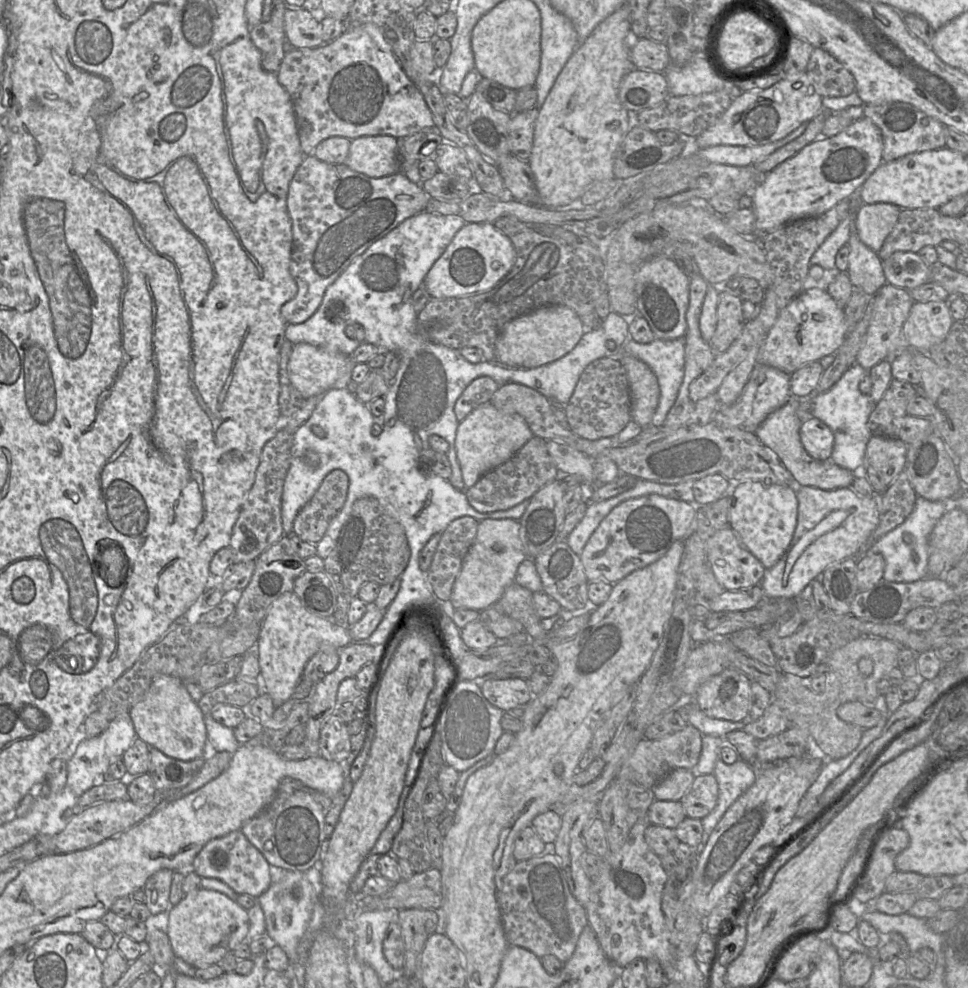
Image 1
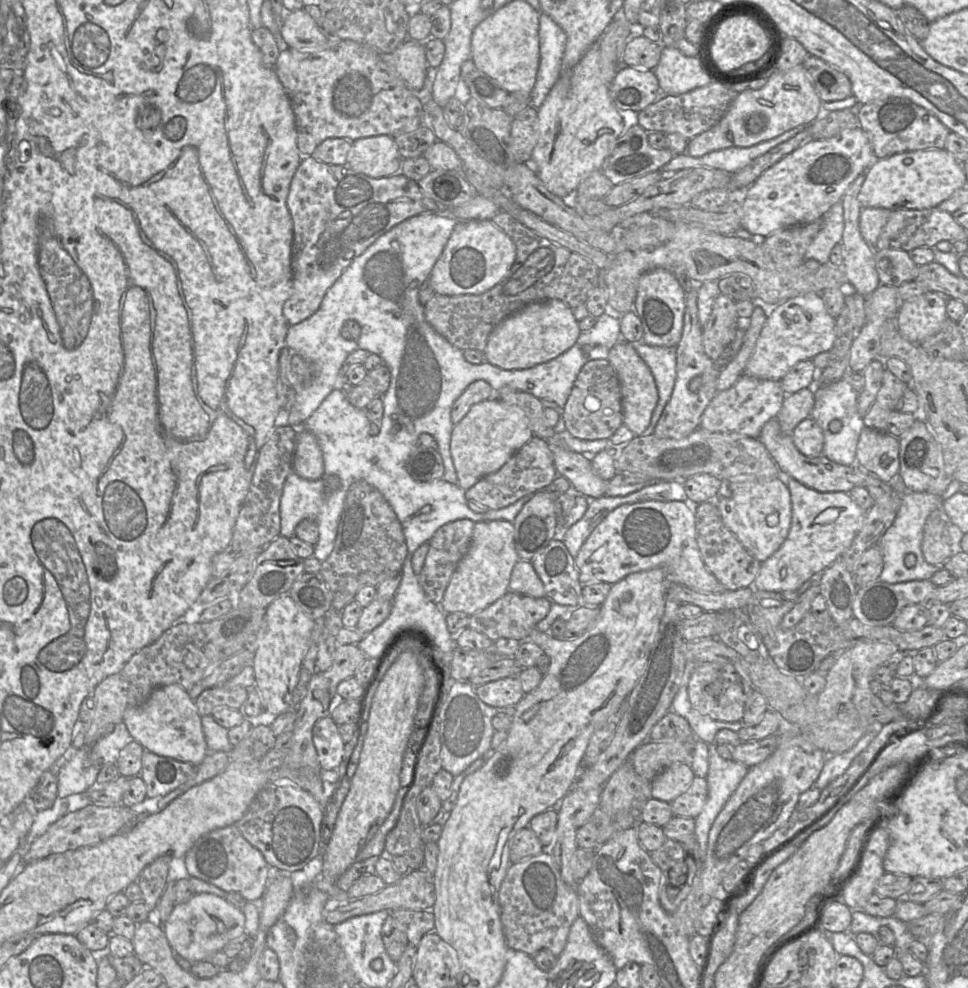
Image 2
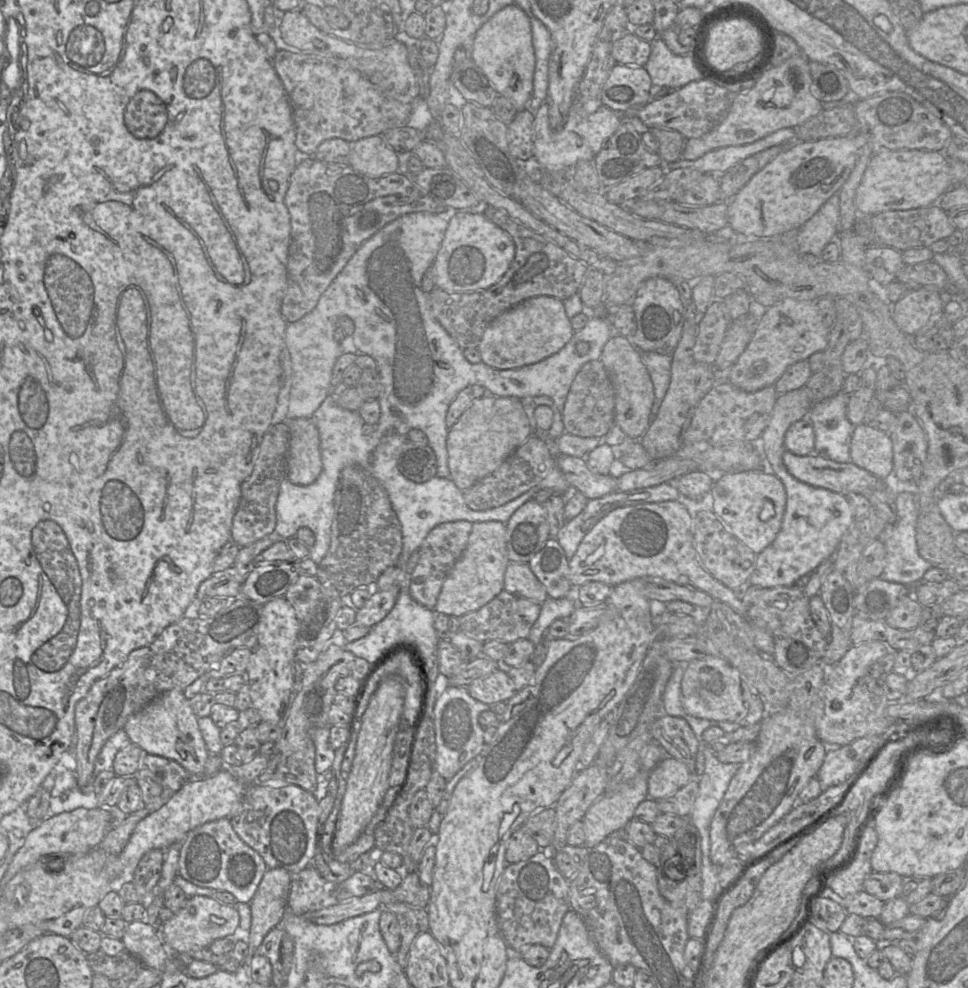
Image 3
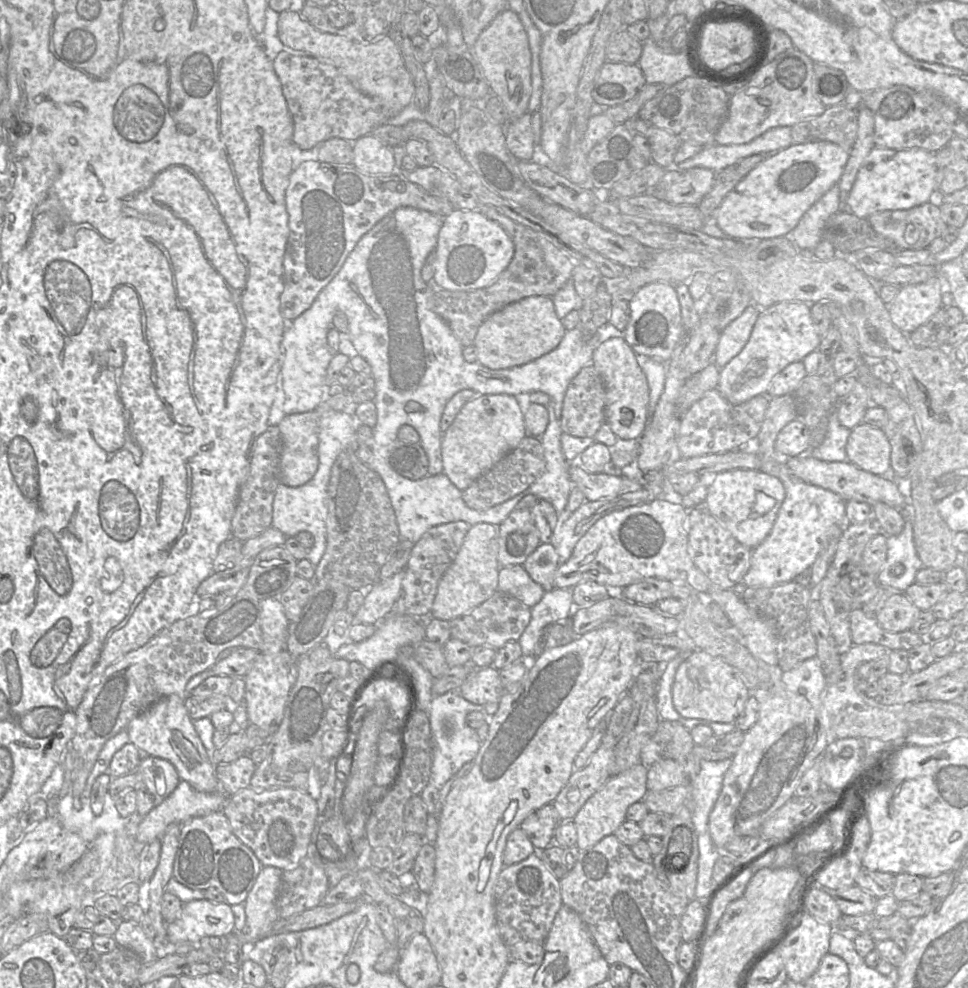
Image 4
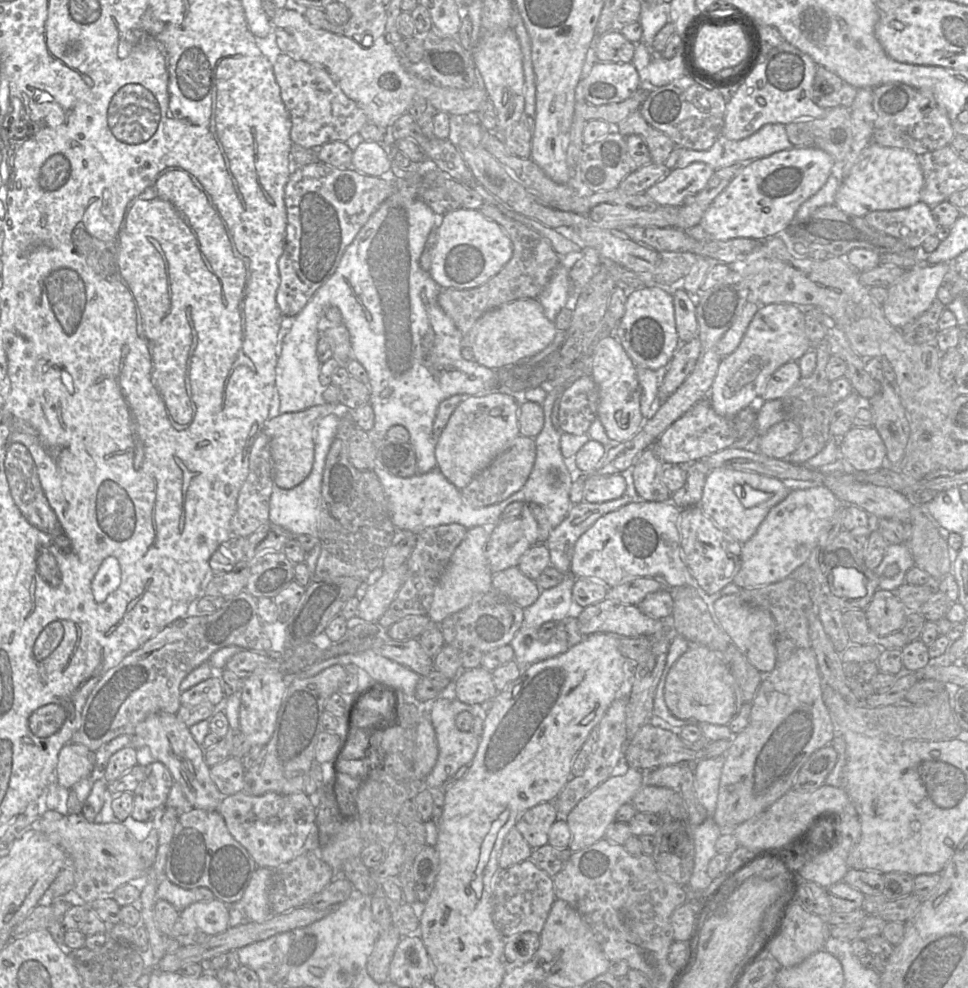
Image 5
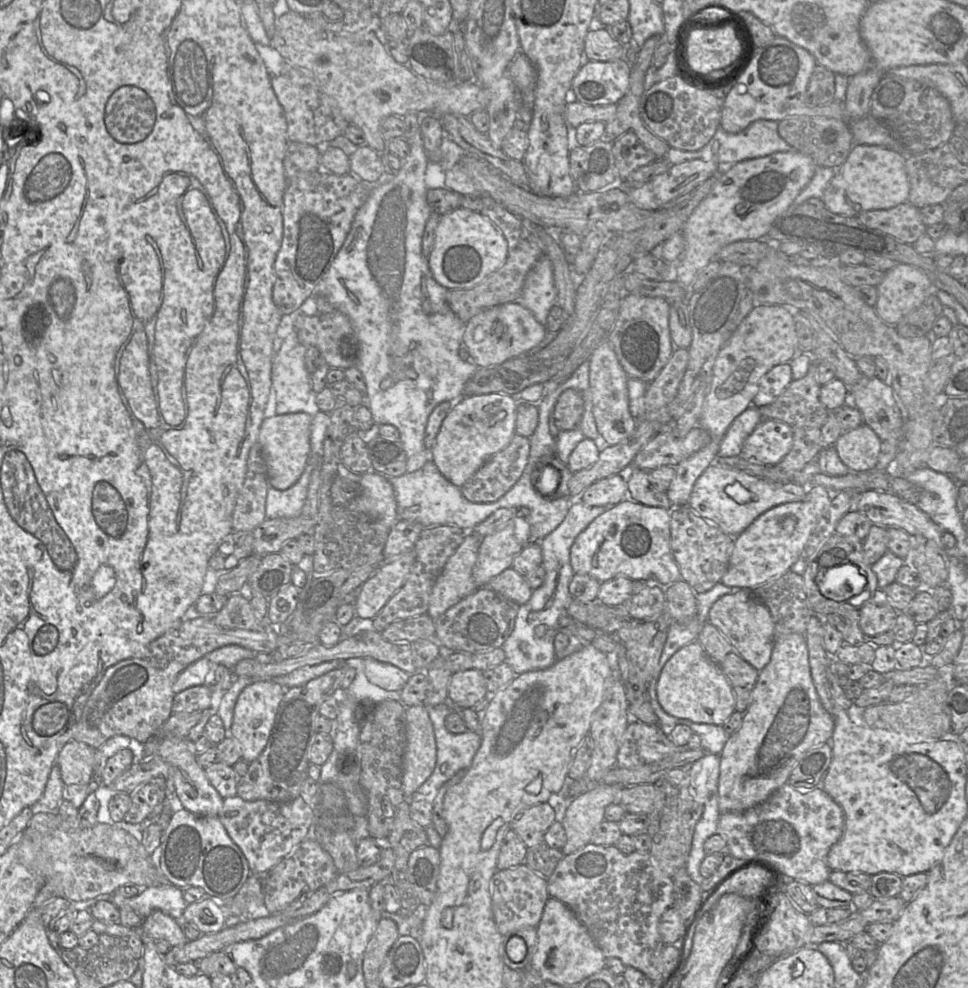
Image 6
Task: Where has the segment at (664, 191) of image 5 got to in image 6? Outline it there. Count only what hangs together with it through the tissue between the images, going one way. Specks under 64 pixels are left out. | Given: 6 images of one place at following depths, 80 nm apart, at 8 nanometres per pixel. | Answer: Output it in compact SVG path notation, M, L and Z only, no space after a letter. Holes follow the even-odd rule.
M701 159L685 161L680 164L673 164L669 169L656 176L640 188L627 189L629 199L638 208L656 211L660 207L676 200L678 197L692 191L712 175L716 174L718 165L714 162L706 162Z

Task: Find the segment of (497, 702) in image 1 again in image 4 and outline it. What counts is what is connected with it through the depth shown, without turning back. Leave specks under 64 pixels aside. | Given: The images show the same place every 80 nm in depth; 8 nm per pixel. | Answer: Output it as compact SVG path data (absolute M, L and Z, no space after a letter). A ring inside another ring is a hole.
M486 666L473 669L460 686L459 692L467 701L485 705L489 702L499 702L506 689L502 685L499 670Z

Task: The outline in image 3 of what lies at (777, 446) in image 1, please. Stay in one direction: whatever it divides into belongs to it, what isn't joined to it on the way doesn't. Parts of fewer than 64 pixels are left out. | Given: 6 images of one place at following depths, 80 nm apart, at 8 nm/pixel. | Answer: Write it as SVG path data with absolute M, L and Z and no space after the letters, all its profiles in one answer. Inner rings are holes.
M790 451L783 453L783 463L789 473L797 480L816 488L823 488L835 493L848 496L850 494L862 494L869 498L869 495L876 490L887 486L887 482L855 465L852 462L838 463L818 454L798 456Z

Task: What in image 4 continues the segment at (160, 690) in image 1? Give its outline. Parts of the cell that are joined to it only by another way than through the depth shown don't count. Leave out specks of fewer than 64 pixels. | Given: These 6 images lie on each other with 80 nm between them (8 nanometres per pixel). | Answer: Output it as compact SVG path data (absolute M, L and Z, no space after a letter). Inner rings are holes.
M172 694L159 699L145 711L136 716L125 730L130 743L150 756L169 761L176 769L179 777L187 781L199 792L215 792L219 783L215 775L215 765L210 754L202 744L185 707L184 699Z

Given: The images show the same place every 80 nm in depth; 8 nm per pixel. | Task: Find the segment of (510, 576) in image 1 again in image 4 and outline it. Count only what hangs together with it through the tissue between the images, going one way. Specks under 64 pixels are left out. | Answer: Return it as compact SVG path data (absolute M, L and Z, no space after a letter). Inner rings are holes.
M489 523L470 526L454 561L439 581L429 618L453 620L470 612L498 591L498 574L501 567L497 553L498 526Z

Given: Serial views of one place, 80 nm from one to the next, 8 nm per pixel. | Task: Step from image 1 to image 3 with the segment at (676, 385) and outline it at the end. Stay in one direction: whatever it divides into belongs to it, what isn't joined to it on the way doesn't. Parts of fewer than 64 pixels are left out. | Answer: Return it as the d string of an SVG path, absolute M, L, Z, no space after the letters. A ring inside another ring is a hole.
M638 350L638 353L651 377L654 386L654 403L649 416L649 425L653 423L660 405L667 393L671 376L671 355Z

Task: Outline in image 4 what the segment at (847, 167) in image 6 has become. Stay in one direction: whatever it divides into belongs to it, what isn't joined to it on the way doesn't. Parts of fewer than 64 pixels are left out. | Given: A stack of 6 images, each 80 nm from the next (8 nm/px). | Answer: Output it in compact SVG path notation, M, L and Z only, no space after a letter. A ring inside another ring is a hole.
M874 146L858 170L846 208L859 218L868 218L876 212L910 209L929 202L936 190L934 153L921 148L896 150Z

